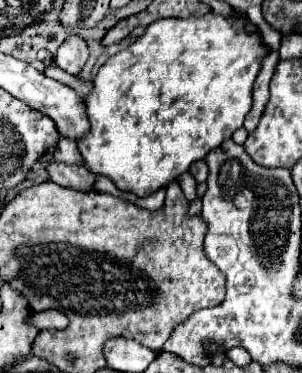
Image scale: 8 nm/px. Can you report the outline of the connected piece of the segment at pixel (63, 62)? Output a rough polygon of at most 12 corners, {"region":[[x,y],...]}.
{"region":[[71,35],[57,49],[55,65],[77,75],[89,59],[87,41]]}

